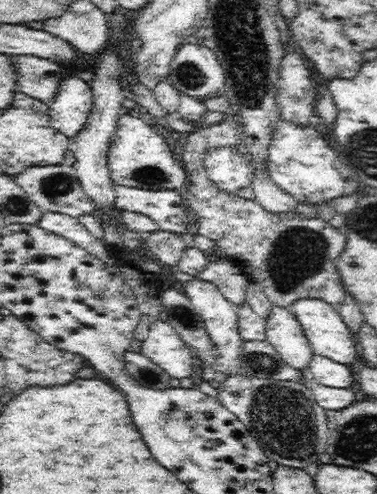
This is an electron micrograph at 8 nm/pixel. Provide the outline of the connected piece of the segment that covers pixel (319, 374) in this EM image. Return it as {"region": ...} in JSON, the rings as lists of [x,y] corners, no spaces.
{"region":[[[319,355],[313,356],[309,367],[314,375],[314,383],[324,386],[349,388],[357,378],[348,365]]]}

